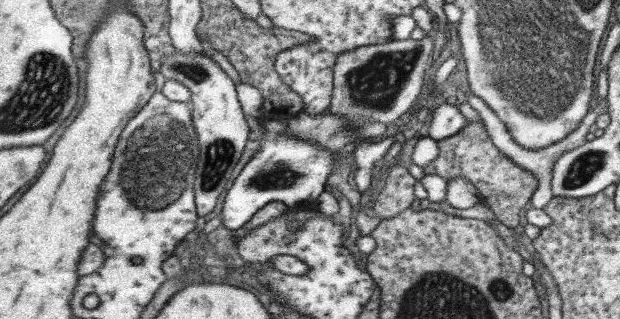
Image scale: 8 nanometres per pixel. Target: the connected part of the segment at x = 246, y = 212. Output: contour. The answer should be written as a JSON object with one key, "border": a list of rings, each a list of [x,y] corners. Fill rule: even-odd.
{"border":[[[268,120],[264,121],[264,126],[265,141],[261,144],[261,151],[243,168],[227,192],[221,215],[222,225],[229,231],[242,229],[270,202],[284,202],[289,208],[316,202],[328,184],[328,178],[336,172],[334,158],[338,152],[331,152],[309,138],[289,136],[286,121]]]}

